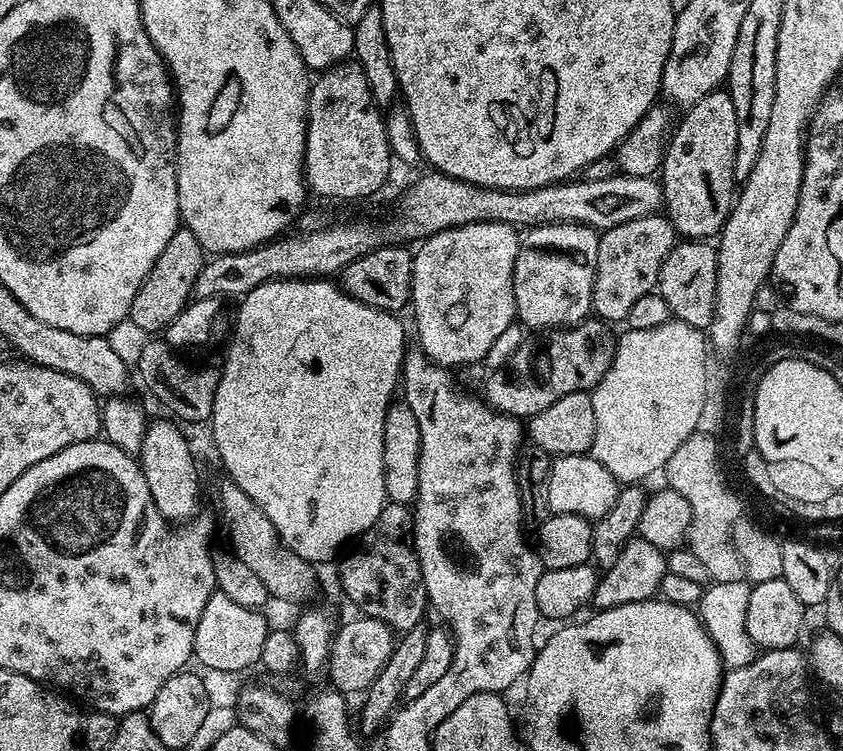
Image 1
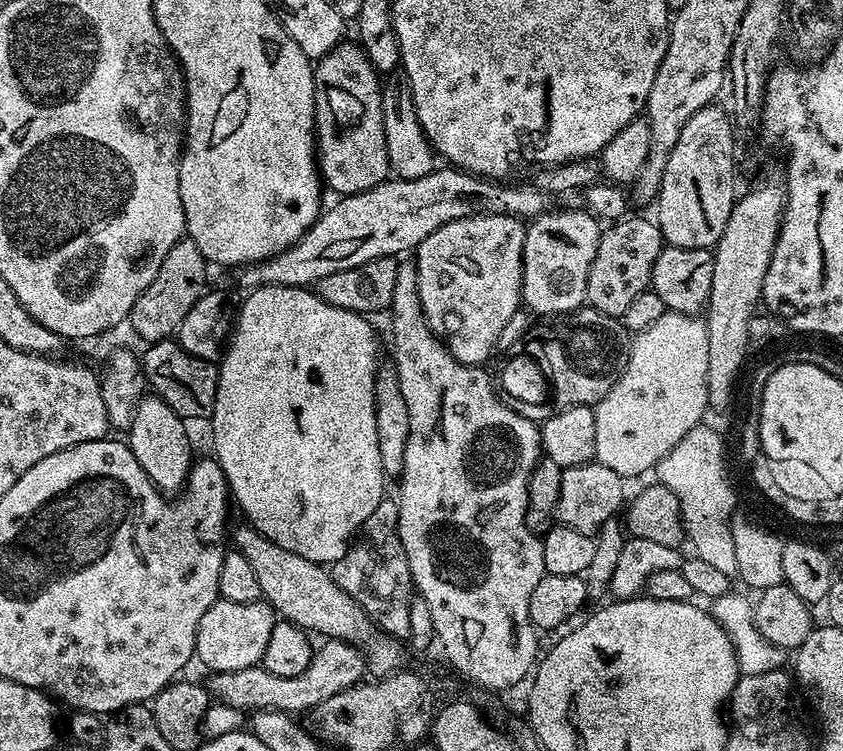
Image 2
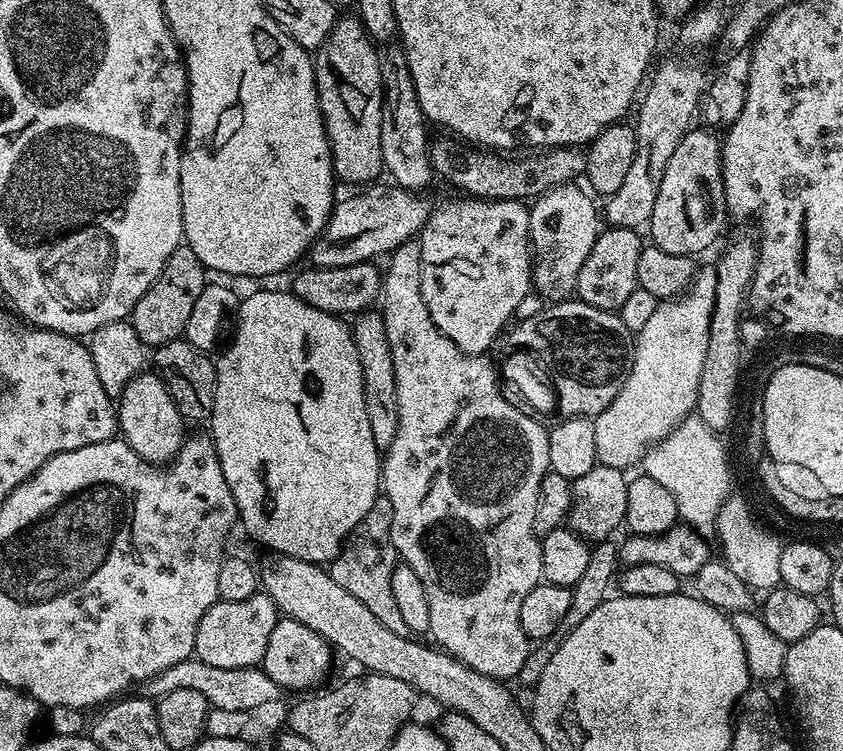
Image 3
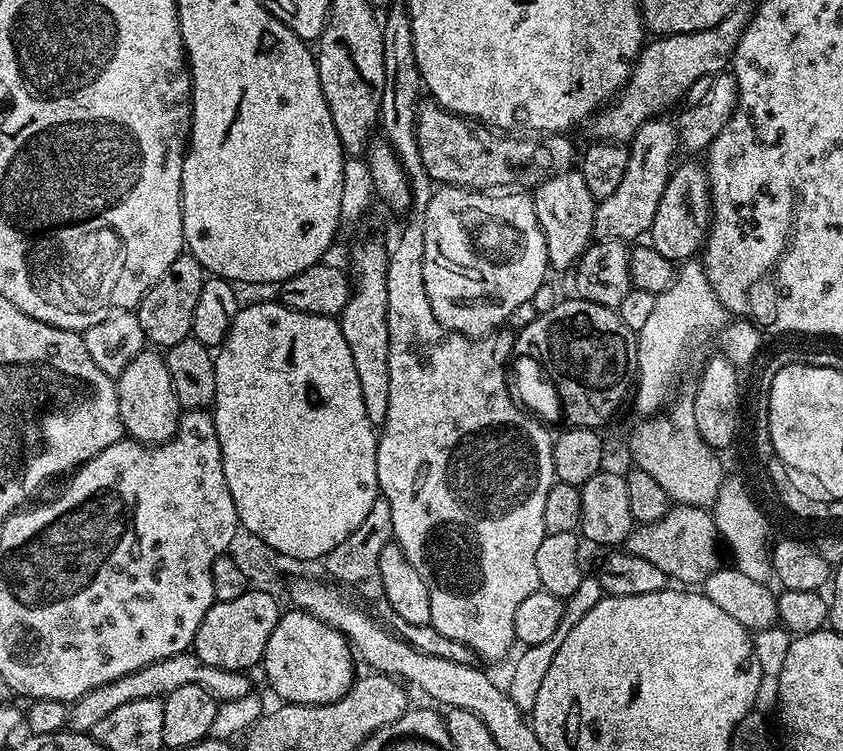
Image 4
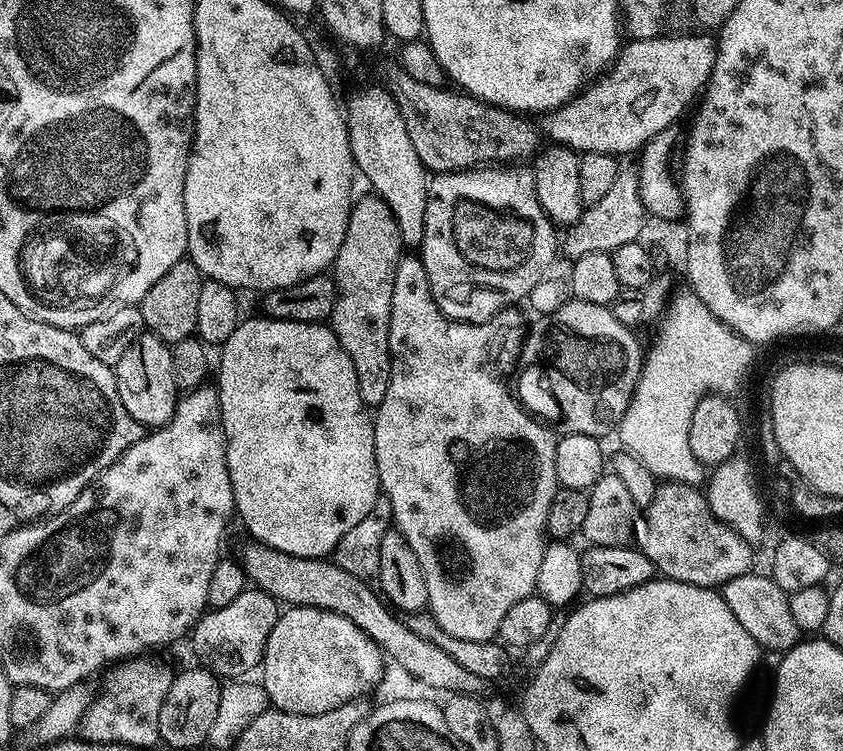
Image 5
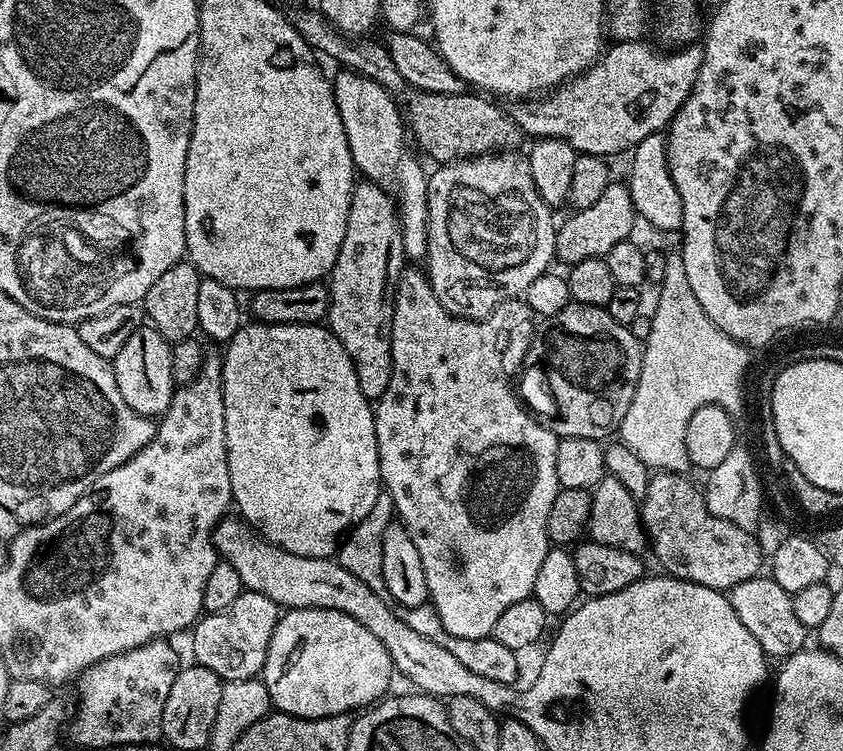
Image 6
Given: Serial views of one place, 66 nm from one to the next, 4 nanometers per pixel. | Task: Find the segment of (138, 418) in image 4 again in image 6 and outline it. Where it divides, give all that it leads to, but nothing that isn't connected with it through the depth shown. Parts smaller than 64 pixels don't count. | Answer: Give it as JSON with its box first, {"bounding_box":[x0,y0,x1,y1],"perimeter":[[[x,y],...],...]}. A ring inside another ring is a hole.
{"bounding_box":[110,326,174,418],"perimeter":[[[141,326],[126,338],[122,350],[110,361],[112,373],[118,382],[118,390],[122,390],[122,398],[126,398],[126,406],[143,416],[159,418],[170,406],[174,385],[170,370],[170,354],[172,344],[158,334],[151,326]]]}

